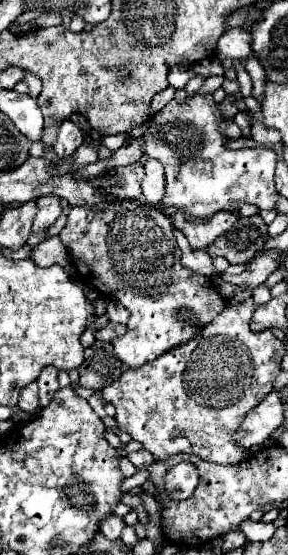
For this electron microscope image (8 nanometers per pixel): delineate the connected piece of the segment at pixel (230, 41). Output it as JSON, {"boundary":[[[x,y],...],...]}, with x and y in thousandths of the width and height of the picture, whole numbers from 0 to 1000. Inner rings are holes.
{"boundary":[[[802,50],[788,54],[760,76],[753,76],[753,105],[781,108],[837,108],[837,105],[865,105],[878,101],[872,90],[872,58],[844,54],[844,50]]]}

